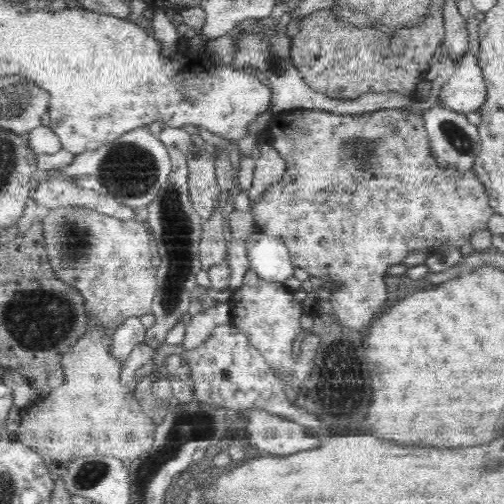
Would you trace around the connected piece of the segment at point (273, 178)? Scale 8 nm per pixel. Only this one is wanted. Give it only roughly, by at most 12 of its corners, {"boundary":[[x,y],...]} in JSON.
{"boundary":[[268,135],[259,137],[260,156],[247,194],[251,202],[276,185],[286,163]]}

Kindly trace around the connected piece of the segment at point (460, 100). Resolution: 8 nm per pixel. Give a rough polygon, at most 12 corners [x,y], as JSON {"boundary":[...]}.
{"boundary":[[477,58],[454,61],[454,77],[438,103],[458,113],[479,111],[487,80]]}

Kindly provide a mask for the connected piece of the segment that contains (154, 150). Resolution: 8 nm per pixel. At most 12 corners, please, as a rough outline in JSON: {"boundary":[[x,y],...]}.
{"boundary":[[148,125],[59,170],[80,189],[136,208],[171,172]]}

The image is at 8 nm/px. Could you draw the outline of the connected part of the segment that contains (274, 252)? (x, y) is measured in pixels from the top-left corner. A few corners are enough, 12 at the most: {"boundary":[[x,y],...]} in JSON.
{"boundary":[[256,230],[246,268],[282,283],[295,266],[281,238]]}

